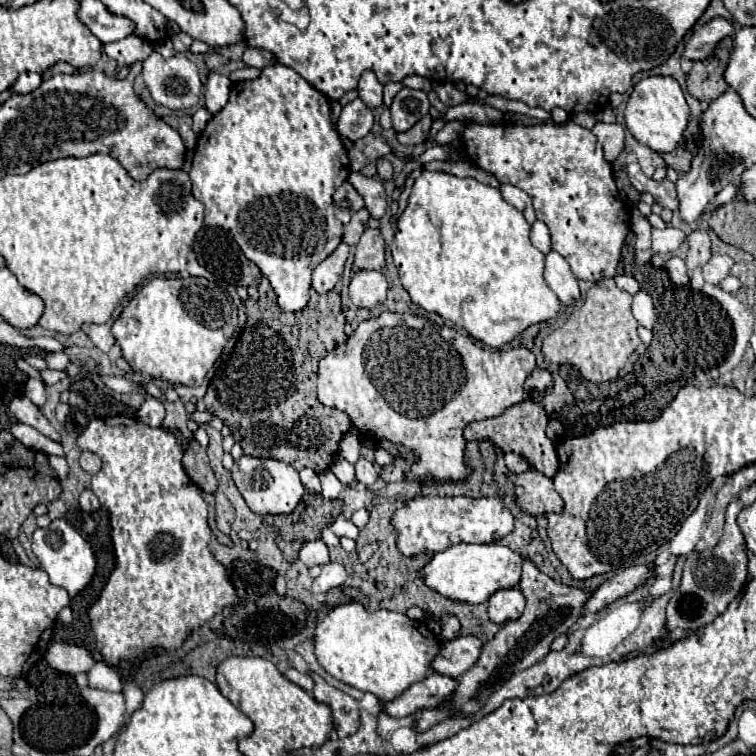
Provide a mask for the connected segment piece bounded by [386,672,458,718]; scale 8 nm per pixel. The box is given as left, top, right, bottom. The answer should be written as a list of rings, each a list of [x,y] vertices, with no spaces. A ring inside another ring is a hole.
[[[432,672],[422,682],[412,684],[402,696],[398,696],[392,702],[386,702],[386,714],[394,718],[416,714],[424,708],[436,708],[442,704],[442,700],[452,694],[458,686],[456,678]]]

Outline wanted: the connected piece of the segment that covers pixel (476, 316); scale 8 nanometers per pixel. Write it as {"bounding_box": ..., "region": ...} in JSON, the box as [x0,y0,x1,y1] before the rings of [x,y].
{"bounding_box":[390,170,560,348],"region":[[[422,170],[414,180],[414,186],[412,186],[412,192],[410,192],[410,198],[408,198],[408,206],[402,212],[402,216],[398,218],[396,236],[392,240],[390,250],[392,250],[392,256],[394,256],[394,264],[396,264],[398,272],[400,272],[400,282],[408,290],[410,298],[412,298],[412,302],[416,306],[424,308],[426,312],[436,312],[444,320],[450,320],[452,324],[464,328],[472,338],[476,338],[476,340],[480,340],[480,342],[484,342],[484,344],[488,344],[492,348],[502,348],[504,344],[512,342],[520,332],[524,332],[528,326],[552,320],[560,310],[558,296],[546,286],[544,276],[542,276],[542,272],[544,272],[544,254],[538,248],[534,248],[532,242],[530,242],[530,224],[524,220],[520,210],[516,210],[512,204],[508,204],[502,198],[498,188],[480,184],[474,178],[458,178],[458,176],[446,174],[446,172]]]}

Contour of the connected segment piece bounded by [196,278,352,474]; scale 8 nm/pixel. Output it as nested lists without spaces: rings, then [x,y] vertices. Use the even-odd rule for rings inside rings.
[[[266,278],[260,280],[258,286],[260,298],[252,300],[248,298],[246,304],[246,326],[234,346],[234,350],[228,354],[228,360],[214,372],[208,392],[202,398],[202,402],[196,404],[196,410],[206,410],[218,416],[226,426],[232,428],[232,436],[242,446],[246,456],[254,458],[274,458],[290,464],[296,470],[312,468],[318,474],[328,470],[336,456],[338,456],[338,444],[342,436],[350,430],[352,422],[350,418],[336,408],[328,408],[318,402],[316,398],[316,372],[318,362],[322,360],[328,350],[348,340],[344,334],[344,314],[340,308],[340,294],[338,292],[326,292],[318,294],[312,290],[310,302],[302,312],[282,312],[276,304],[276,294]],[[302,418],[302,442],[290,442],[286,434],[296,428],[296,422]]]

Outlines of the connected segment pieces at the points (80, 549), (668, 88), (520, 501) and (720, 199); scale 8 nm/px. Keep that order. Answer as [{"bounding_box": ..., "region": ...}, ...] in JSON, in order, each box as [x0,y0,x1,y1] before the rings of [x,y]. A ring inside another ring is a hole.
[{"bounding_box":[32,518,96,598],"region":[[[64,518],[52,520],[48,528],[38,528],[34,532],[32,552],[40,560],[40,566],[46,570],[50,584],[64,588],[72,598],[80,594],[96,574],[96,554],[92,550],[92,544],[82,538],[80,532]]]},{"bounding_box":[624,76,690,154],"region":[[[648,76],[634,86],[624,110],[624,118],[626,118],[626,128],[642,146],[648,146],[652,152],[662,154],[662,152],[672,152],[682,140],[682,132],[686,130],[690,118],[690,108],[686,104],[680,84],[674,78]]]},{"bounding_box":[510,468,564,516],"region":[[[528,468],[520,474],[510,474],[510,480],[514,482],[514,496],[516,504],[522,512],[532,516],[544,516],[550,512],[562,512],[564,500],[554,490],[554,484],[550,478],[546,478],[536,468]]]},{"bounding_box":[714,184,736,206],"region":[[[728,184],[726,188],[722,188],[722,190],[716,194],[714,206],[724,206],[724,204],[728,204],[728,202],[734,200],[734,198],[736,198],[736,184]]]}]

